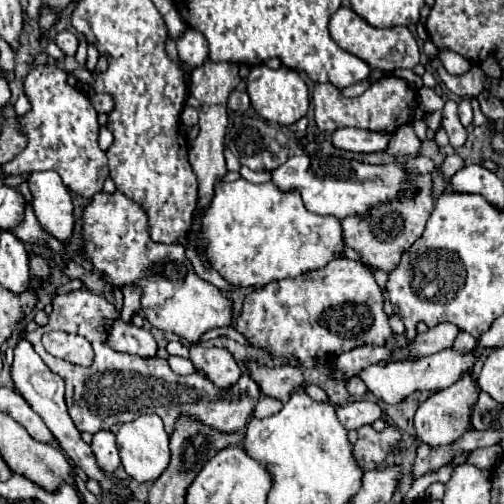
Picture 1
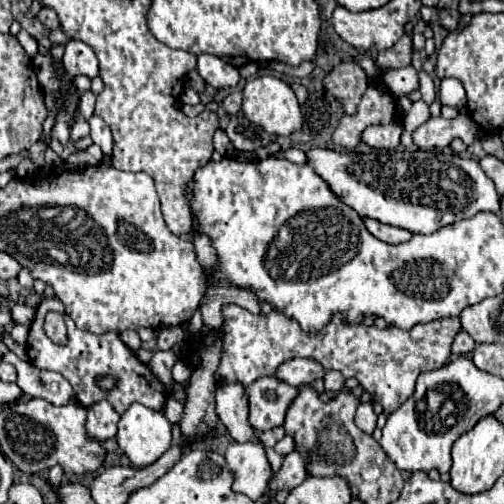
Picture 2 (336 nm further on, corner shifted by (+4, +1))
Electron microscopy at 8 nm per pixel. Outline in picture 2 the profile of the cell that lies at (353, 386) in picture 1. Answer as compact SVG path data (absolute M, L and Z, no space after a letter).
M328 371L326 377L324 377L324 387L326 387L326 391L338 393L338 391L344 389L344 383L346 383L346 379L344 379L344 375L338 373L338 371Z

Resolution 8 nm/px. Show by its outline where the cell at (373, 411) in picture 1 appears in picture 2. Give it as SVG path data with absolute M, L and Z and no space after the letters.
M294 449L292 453L288 453L286 459L284 459L284 465L280 469L280 473L272 477L268 489L276 491L276 489L294 489L294 487L298 487L308 477L306 463L308 461L304 459L304 455L298 449Z

